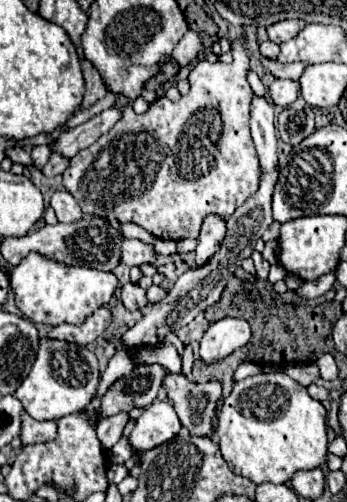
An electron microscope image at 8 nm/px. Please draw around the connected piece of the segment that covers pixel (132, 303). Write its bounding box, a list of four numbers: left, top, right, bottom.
[120,282,146,310]

